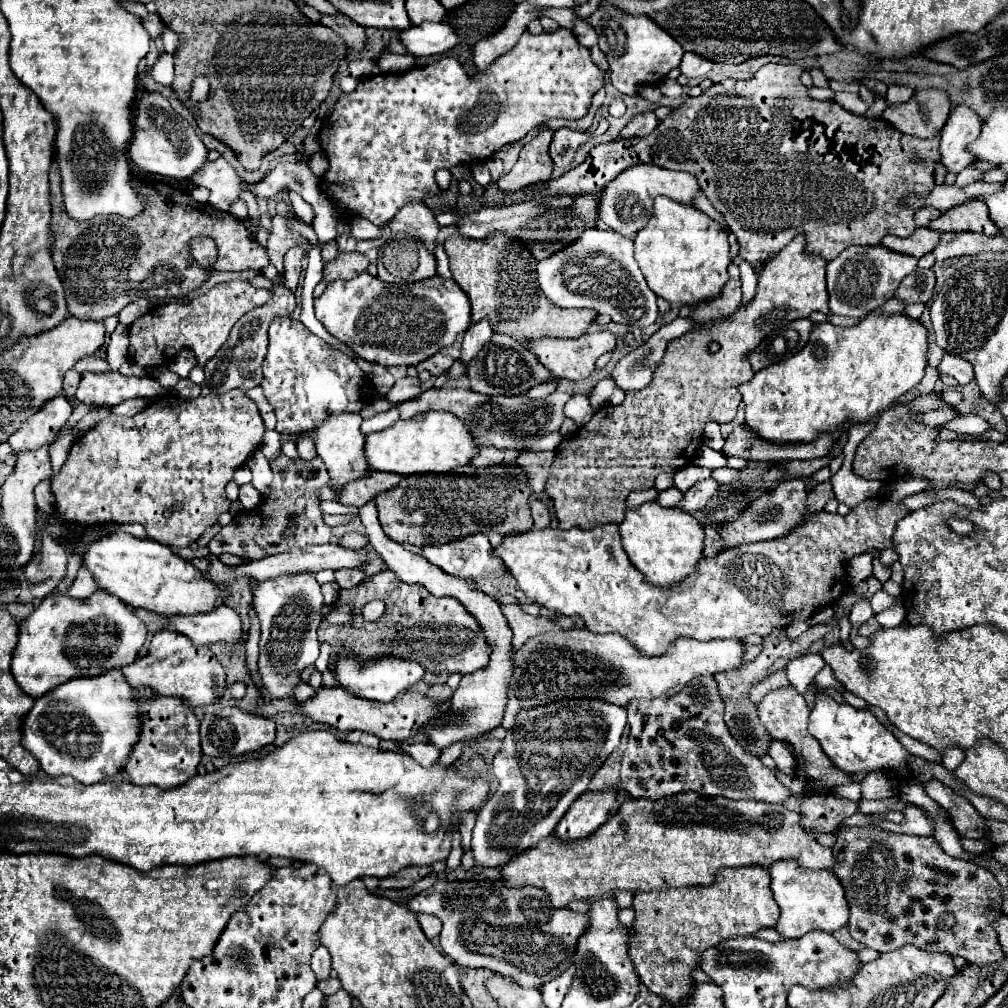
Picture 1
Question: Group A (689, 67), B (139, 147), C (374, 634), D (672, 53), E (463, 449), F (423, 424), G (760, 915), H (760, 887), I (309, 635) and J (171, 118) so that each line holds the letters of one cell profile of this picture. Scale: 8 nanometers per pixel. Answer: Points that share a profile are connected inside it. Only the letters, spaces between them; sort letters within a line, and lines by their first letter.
A
B J
C
D
E F
G H
I

